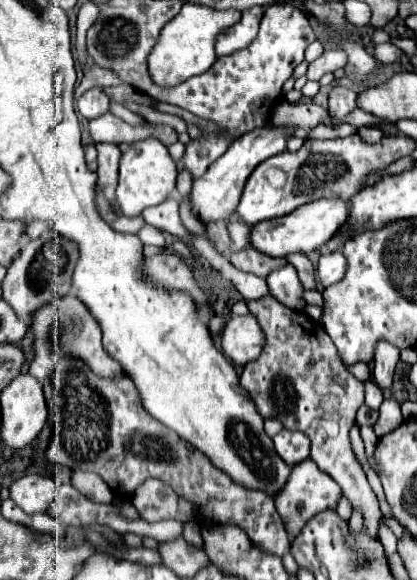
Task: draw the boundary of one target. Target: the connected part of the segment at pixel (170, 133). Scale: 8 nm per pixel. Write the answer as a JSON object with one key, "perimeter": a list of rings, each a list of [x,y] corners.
{"perimeter":[[[107,111],[107,115],[99,115],[95,119],[89,119],[89,137],[93,143],[133,143],[145,137],[157,137],[165,145],[177,141],[177,131],[169,125],[165,127],[131,127],[113,113]]]}

